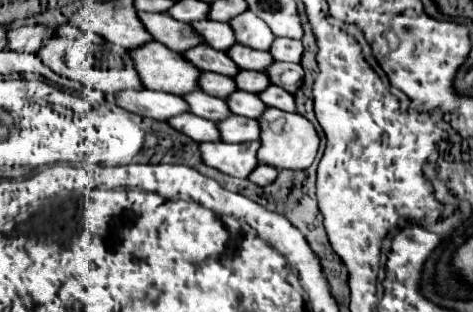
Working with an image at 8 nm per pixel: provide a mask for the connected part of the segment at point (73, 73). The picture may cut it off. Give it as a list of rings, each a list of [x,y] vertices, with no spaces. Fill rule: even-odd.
[[[57,27],[53,37],[37,53],[43,59],[43,63],[47,63],[55,73],[69,79],[77,79],[85,83],[89,89],[97,89],[103,93],[119,93],[125,89],[133,89],[133,91],[145,89],[137,75],[135,61],[131,59],[131,55],[123,51],[123,47],[115,47],[113,43],[107,43],[101,35],[95,35],[95,33],[85,33],[75,27],[67,29],[67,33],[63,31],[59,33],[59,27]]]

